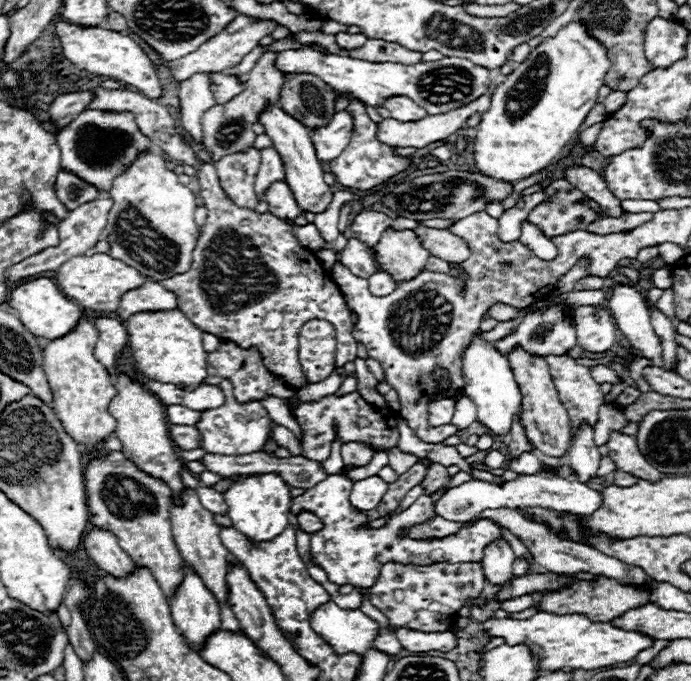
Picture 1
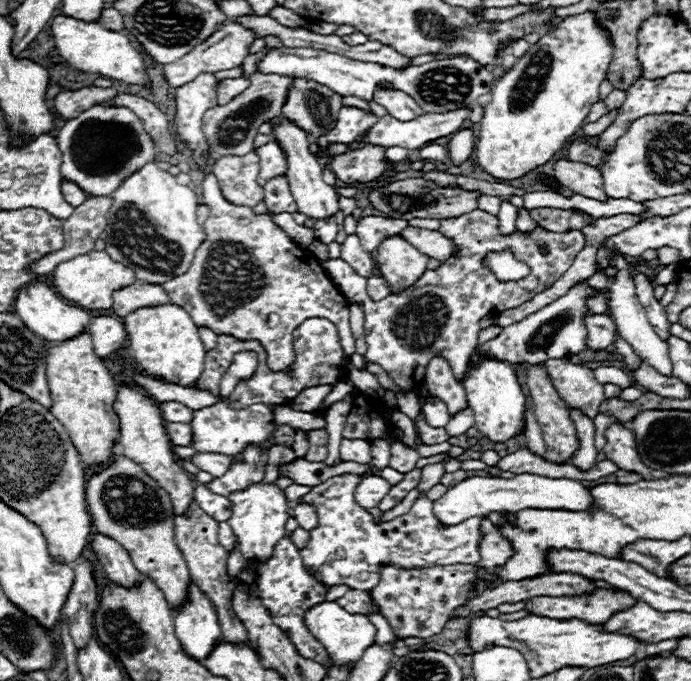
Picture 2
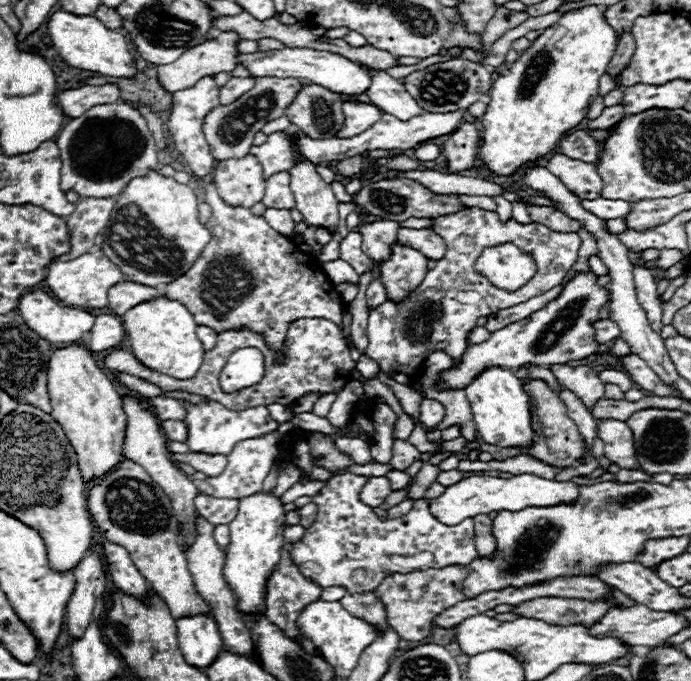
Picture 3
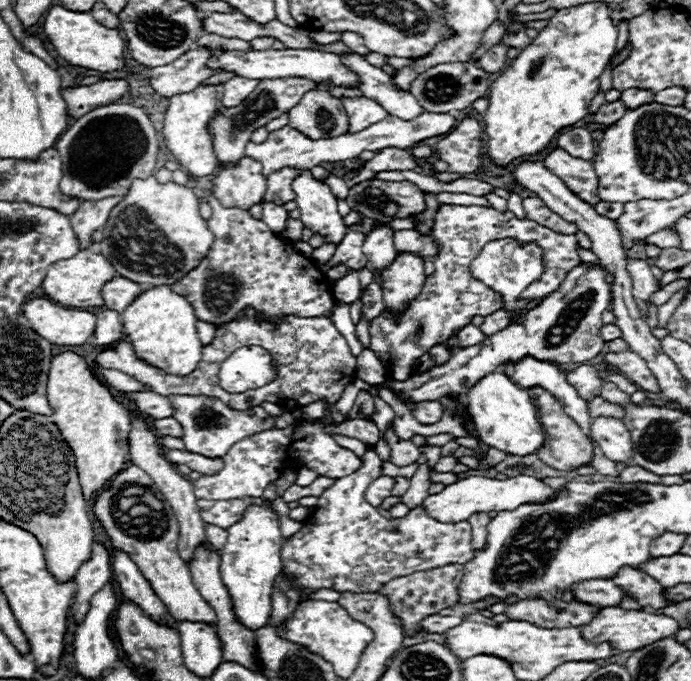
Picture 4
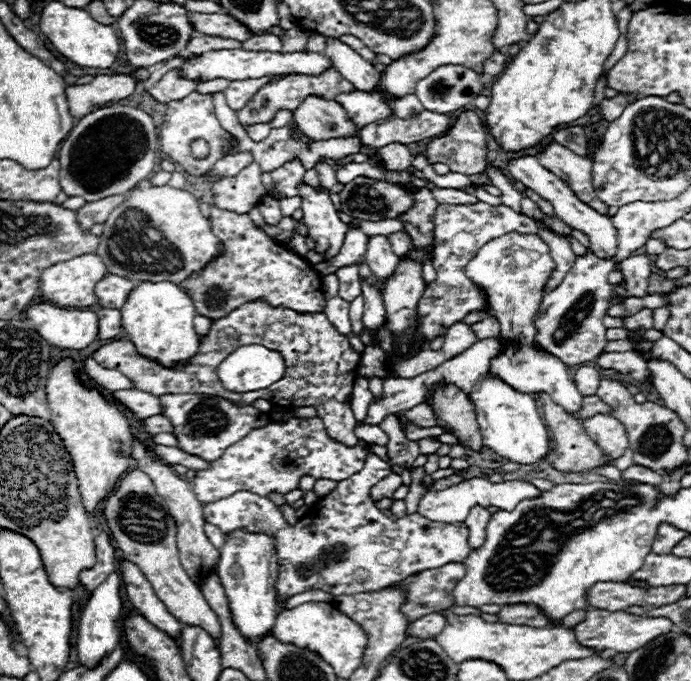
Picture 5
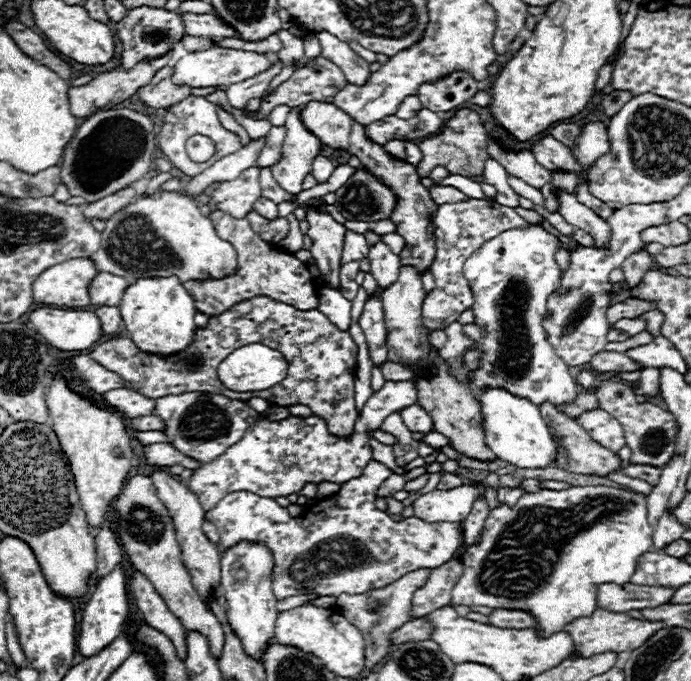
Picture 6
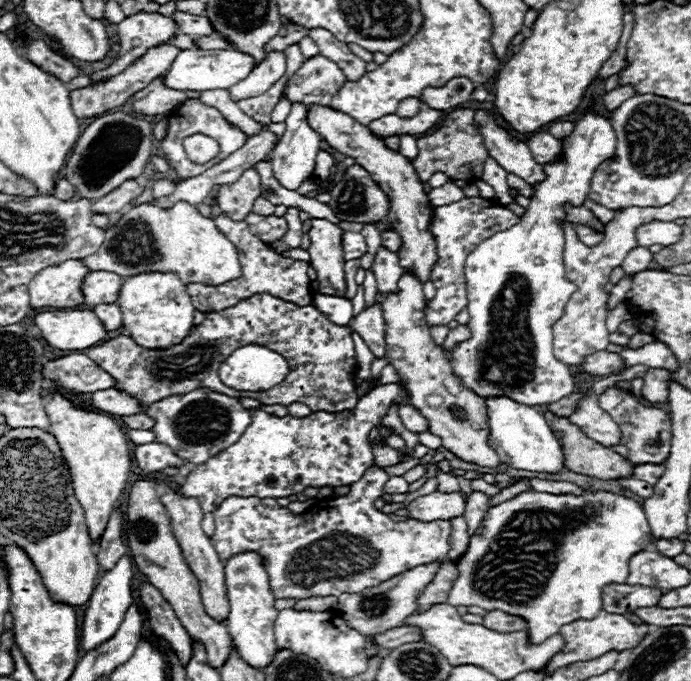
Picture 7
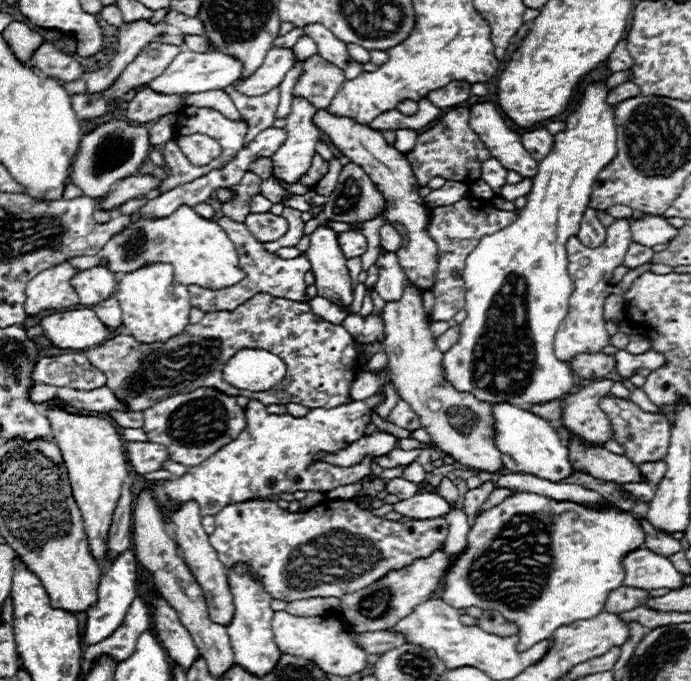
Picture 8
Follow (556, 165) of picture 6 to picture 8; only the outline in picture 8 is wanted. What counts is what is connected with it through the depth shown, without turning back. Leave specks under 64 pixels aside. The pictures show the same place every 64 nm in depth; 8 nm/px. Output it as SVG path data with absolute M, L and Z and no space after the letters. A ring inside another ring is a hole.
M536 128L522 134L522 144L524 148L528 148L528 152L532 152L534 160L546 158L552 150L552 142L554 142L554 136L544 128Z

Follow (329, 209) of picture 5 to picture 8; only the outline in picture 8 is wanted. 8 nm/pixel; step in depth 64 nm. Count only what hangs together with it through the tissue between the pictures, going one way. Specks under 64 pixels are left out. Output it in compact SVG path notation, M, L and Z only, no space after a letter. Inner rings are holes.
M318 226L310 234L310 248L306 250L306 256L312 264L316 290L332 292L338 302L350 306L354 300L352 278L346 268L346 258L338 246L336 232L326 226Z

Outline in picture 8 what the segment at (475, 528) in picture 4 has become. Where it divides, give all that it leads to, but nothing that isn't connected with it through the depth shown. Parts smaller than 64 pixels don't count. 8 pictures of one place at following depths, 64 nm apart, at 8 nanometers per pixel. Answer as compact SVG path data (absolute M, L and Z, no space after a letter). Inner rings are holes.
M484 482L482 486L478 488L472 488L464 494L464 502L462 502L462 510L466 512L468 516L468 522L470 526L474 524L474 518L476 518L476 512L480 510L480 506L486 502L486 498L490 496L490 492L494 490L494 484L492 482Z

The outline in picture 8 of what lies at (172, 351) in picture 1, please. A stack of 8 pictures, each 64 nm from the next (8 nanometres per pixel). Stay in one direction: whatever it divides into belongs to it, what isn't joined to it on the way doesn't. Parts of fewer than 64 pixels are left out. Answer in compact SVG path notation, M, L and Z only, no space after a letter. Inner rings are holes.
M148 264L136 272L122 274L118 280L116 298L120 300L120 308L124 312L122 320L128 334L146 344L164 342L178 336L186 328L192 310L188 288L174 282L174 270L170 264Z

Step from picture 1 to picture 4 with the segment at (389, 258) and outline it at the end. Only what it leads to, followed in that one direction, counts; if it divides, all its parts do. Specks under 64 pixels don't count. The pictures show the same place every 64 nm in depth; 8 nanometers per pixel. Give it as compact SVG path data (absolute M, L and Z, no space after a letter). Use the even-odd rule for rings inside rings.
M400 252L380 278L384 282L382 290L386 308L392 314L402 314L424 286L424 258L412 252Z

